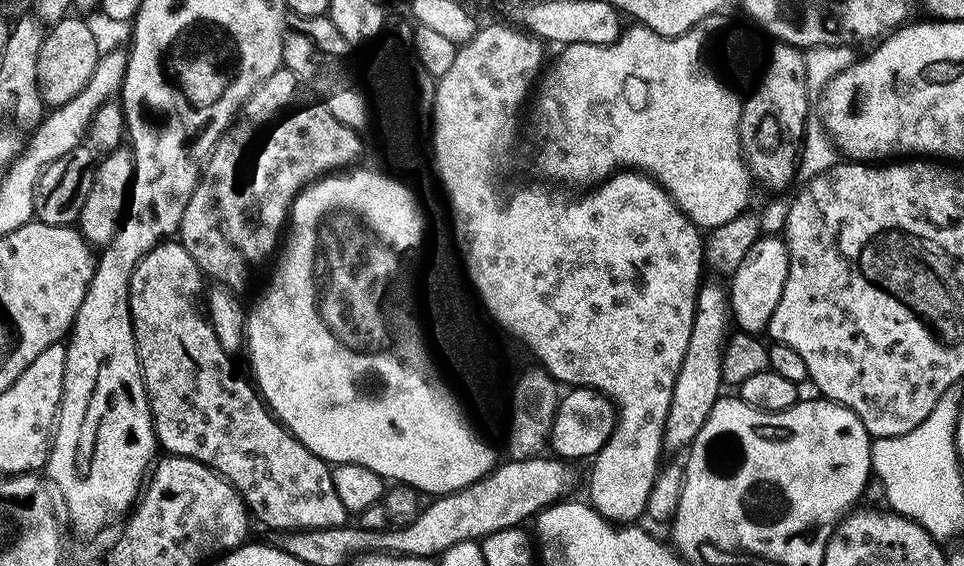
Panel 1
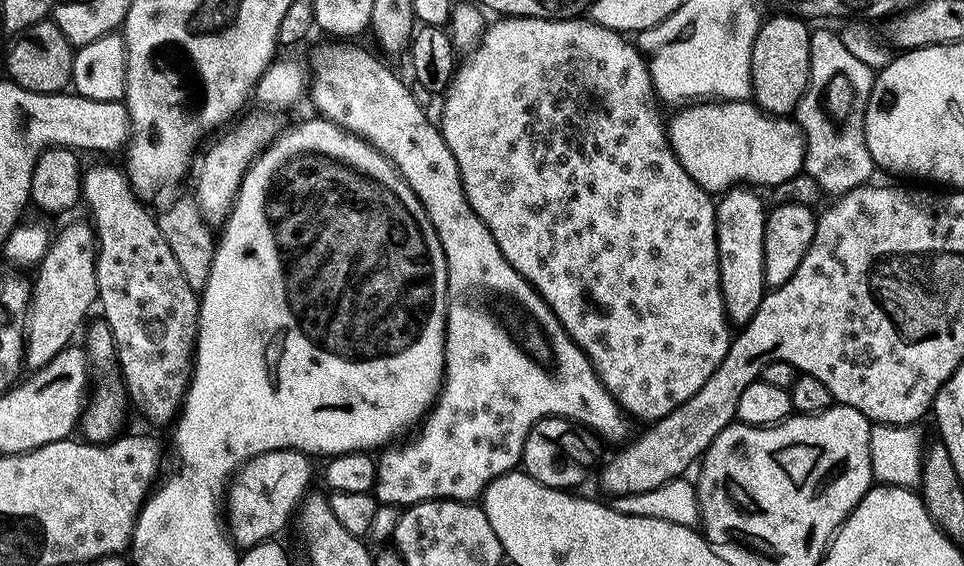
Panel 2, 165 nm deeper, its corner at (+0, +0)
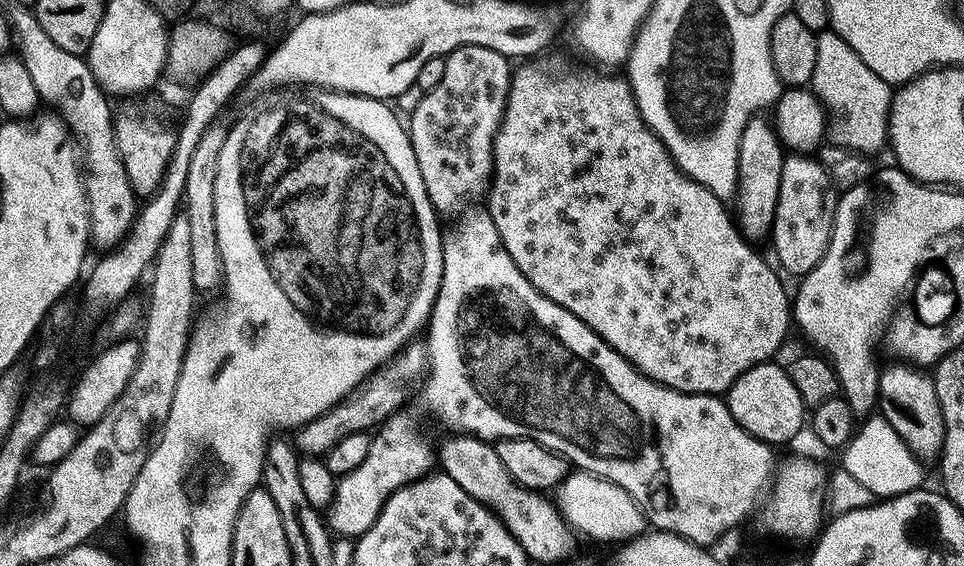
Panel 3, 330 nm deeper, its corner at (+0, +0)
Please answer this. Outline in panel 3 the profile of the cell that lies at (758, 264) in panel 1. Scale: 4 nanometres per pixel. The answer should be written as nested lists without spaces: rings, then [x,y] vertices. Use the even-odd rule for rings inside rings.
[[[792,154],[785,159],[782,166],[782,182],[778,186],[778,206],[776,217],[772,223],[770,241],[776,247],[776,256],[780,259],[779,267],[795,278],[803,278],[807,272],[814,270],[818,262],[826,254],[828,243],[832,237],[832,223],[836,220],[836,201],[838,189],[832,183],[830,174],[821,166],[819,159],[808,154]]]

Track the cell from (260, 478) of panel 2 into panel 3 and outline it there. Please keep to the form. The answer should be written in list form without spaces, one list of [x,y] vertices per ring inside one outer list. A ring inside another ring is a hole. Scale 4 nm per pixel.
[[[408,346],[403,349],[385,367],[377,371],[359,390],[351,396],[340,401],[328,412],[323,412],[318,418],[314,418],[309,424],[295,433],[294,447],[297,453],[307,454],[309,457],[323,457],[334,446],[338,446],[350,434],[359,432],[371,433],[379,429],[380,425],[397,411],[400,399],[407,394],[407,384],[412,384],[416,379],[421,379],[428,363],[428,354],[423,347]]]

